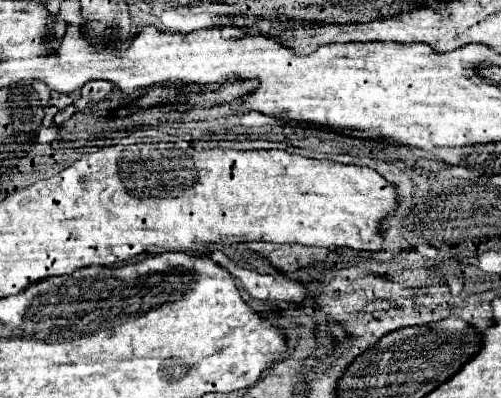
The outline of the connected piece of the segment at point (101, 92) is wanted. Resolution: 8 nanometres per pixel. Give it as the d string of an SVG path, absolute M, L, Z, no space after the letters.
M95 80L95 82L87 82L87 86L83 86L83 92L81 92L81 98L75 100L75 108L77 110L85 110L85 108L91 108L99 102L105 100L105 96L113 90L113 86L109 82L103 82L103 80Z

